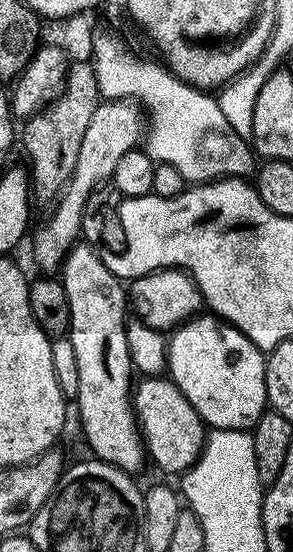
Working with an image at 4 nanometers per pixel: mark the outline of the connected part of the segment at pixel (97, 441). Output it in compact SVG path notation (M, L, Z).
M91 244L72 246L61 267L61 281L68 297L71 321L69 337L77 355L77 373L81 383L77 399L79 422L94 457L135 476L145 463L145 447L139 423L135 421L133 371L129 343L125 341L129 294L120 278L109 272L100 251L95 249Z

